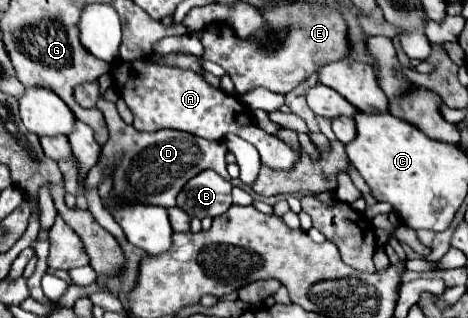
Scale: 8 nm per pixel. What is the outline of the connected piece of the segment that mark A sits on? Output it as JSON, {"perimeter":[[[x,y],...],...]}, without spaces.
{"perimeter":[[[140,57],[134,61],[118,59],[112,69],[112,81],[118,89],[120,97],[134,113],[134,127],[138,131],[160,131],[160,129],[178,129],[208,141],[218,141],[226,133],[236,133],[238,137],[252,143],[264,165],[272,169],[290,169],[296,163],[298,153],[292,151],[278,137],[262,131],[254,125],[252,115],[246,105],[242,105],[236,97],[226,95],[220,89],[214,89],[204,81],[202,75],[194,71],[184,71],[178,67],[166,67],[154,63],[150,57]]]}

